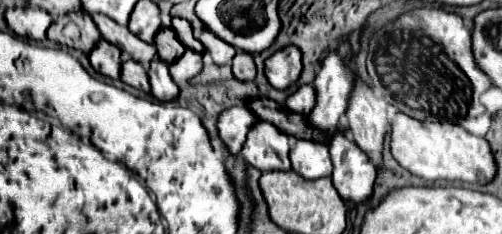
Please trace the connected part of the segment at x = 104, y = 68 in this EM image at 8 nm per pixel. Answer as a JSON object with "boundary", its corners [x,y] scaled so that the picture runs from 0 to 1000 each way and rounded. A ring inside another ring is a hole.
{"boundary":[[[199,171],[179,222],[179,274],[203,325],[231,342],[239,333],[239,308],[243,308],[243,231],[227,188]]]}

